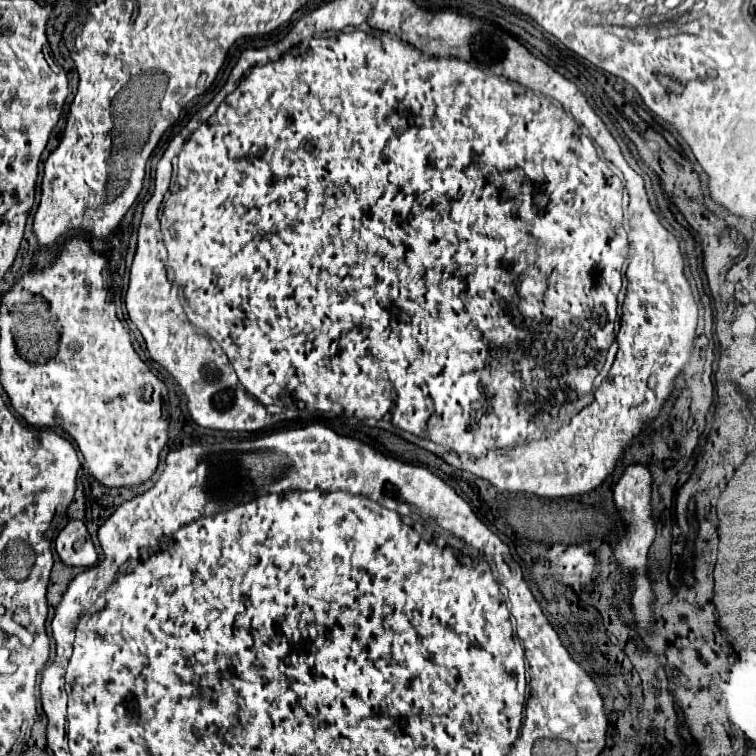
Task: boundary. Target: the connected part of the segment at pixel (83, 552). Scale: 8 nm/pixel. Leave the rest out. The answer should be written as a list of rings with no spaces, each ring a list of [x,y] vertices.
[[[71,520],[57,536],[55,550],[67,566],[93,566],[97,564],[97,550],[81,520]]]

